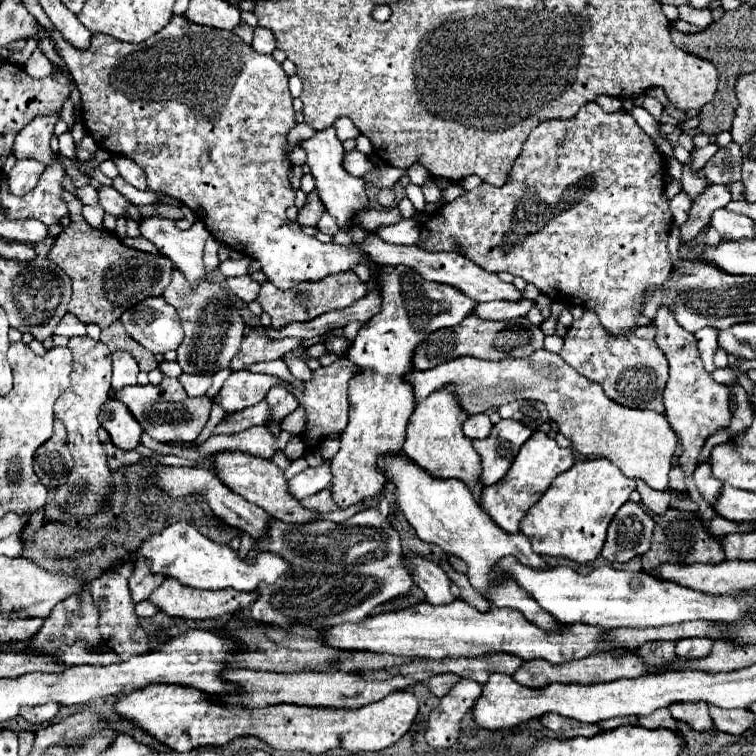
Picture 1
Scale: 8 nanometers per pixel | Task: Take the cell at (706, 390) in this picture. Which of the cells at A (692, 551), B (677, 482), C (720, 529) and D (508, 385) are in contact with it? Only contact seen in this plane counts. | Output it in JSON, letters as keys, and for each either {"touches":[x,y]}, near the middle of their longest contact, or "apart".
{"A":{"touches":[703,524]},"B":{"touches":[683,476]},"C":{"touches":[710,522]},"D":{"touches":[672,429]}}

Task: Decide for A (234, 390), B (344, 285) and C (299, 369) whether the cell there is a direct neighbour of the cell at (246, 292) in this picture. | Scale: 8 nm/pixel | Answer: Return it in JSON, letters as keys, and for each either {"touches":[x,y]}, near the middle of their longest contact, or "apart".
{"A":"apart","B":{"touches":[258,291]},"C":"apart"}

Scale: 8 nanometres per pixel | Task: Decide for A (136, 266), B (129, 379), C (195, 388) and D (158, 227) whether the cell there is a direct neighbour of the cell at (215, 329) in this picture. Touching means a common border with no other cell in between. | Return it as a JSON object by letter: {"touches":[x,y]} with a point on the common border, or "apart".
{"A":{"touches":[169,283]},"B":"apart","C":{"touches":[197,374]},"D":{"touches":[187,281]}}

